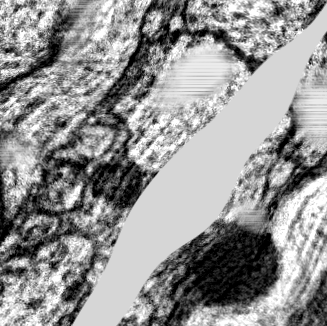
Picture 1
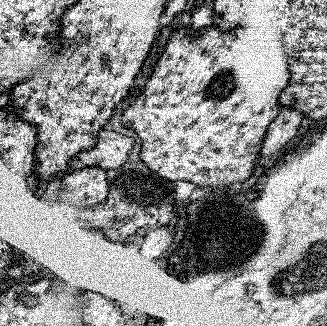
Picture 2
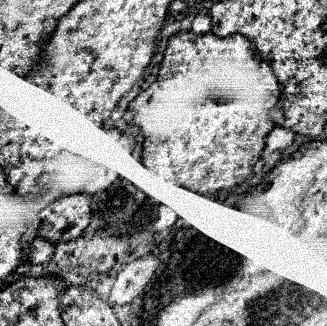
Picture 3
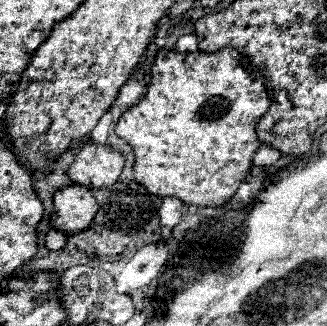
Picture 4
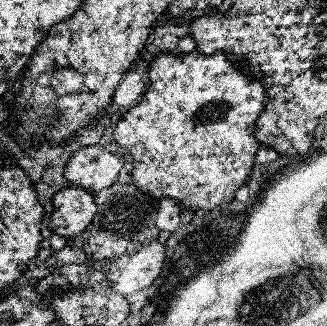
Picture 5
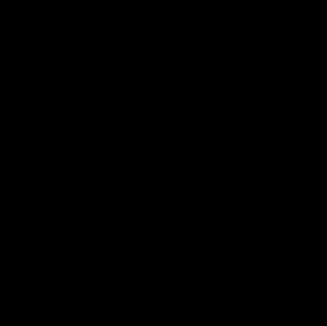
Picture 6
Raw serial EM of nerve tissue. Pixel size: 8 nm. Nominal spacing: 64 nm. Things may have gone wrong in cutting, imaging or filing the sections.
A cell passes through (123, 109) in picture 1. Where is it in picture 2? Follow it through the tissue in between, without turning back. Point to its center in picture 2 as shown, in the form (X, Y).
(201, 116)

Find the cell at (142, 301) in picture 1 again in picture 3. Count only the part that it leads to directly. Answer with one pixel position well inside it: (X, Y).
(81, 310)

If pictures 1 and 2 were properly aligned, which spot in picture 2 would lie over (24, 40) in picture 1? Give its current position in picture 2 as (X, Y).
(38, 25)

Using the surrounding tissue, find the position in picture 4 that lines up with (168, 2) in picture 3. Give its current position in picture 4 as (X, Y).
(155, 19)

